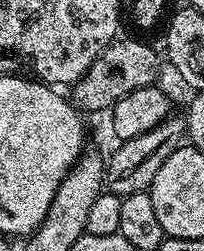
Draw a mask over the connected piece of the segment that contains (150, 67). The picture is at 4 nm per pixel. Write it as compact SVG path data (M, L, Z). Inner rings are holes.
M116 39L93 59L80 81L75 82L69 97L84 114L110 110L129 91L137 91L146 85L156 84L159 73L159 57L143 41L122 41ZM72 92L72 93L71 93Z

